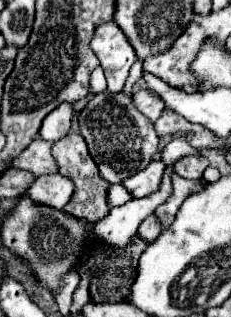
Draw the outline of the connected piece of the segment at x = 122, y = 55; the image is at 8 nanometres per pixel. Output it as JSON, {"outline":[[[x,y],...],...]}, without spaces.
{"outline":[[[106,22],[96,28],[94,40],[90,44],[92,44],[90,48],[94,50],[104,68],[108,82],[106,92],[110,94],[122,92],[122,86],[128,78],[128,70],[136,62],[136,54],[128,38],[124,36],[116,22]]]}

